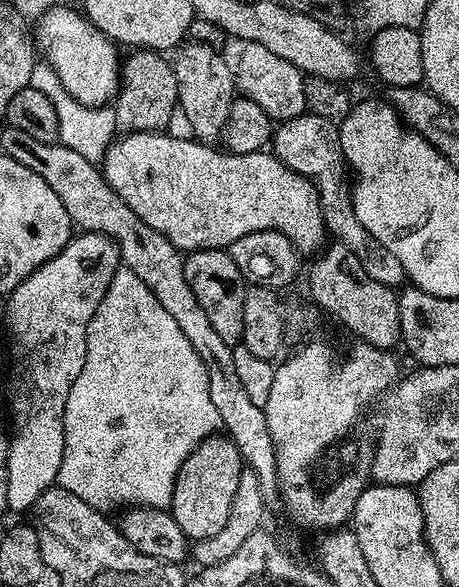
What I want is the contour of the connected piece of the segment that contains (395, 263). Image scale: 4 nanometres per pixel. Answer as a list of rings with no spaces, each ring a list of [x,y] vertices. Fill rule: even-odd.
[[[304,112],[296,116],[280,121],[273,130],[273,153],[276,158],[293,172],[304,174],[315,183],[315,190],[319,194],[319,203],[323,209],[323,219],[328,231],[337,237],[338,245],[348,246],[361,260],[365,272],[373,276],[381,284],[392,288],[404,285],[405,275],[401,268],[401,260],[389,252],[389,248],[379,245],[371,236],[371,232],[361,224],[355,202],[351,199],[351,190],[347,187],[348,163],[343,157],[343,151],[339,145],[340,127],[334,122],[325,120],[321,116]]]

